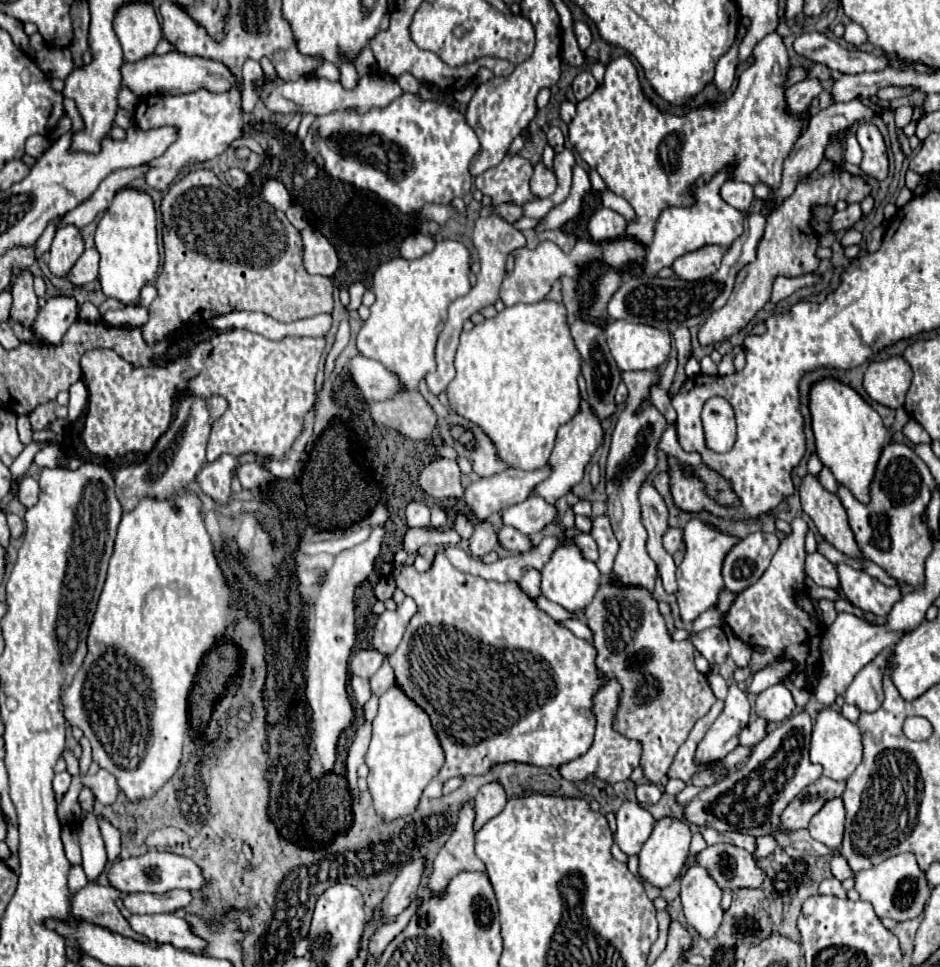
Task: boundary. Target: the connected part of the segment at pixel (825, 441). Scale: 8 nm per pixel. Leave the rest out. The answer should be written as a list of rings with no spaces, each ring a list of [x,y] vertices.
[[[822,379],[820,383],[812,385],[810,391],[810,411],[812,411],[812,429],[816,435],[816,451],[818,451],[818,459],[822,461],[824,467],[828,467],[832,471],[832,475],[838,479],[840,485],[844,485],[846,489],[852,491],[852,495],[868,505],[870,497],[868,497],[868,485],[872,483],[872,473],[876,471],[876,461],[884,449],[884,445],[890,441],[890,437],[896,431],[901,431],[902,427],[908,422],[909,415],[904,408],[896,410],[894,424],[891,428],[884,427],[880,415],[848,385],[836,381],[836,379]]]

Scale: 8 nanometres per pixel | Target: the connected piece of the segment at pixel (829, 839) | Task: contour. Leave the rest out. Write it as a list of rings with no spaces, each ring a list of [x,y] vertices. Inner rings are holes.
[[[842,799],[828,801],[810,821],[810,835],[830,849],[840,849],[844,835],[844,803]]]

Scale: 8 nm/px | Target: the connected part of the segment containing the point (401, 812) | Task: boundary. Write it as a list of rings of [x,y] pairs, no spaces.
[[[392,685],[382,697],[380,697],[380,707],[378,707],[378,715],[372,721],[372,741],[368,747],[368,753],[364,757],[370,773],[368,773],[368,791],[372,795],[374,801],[374,809],[376,813],[382,817],[384,823],[392,823],[400,817],[406,817],[408,813],[416,811],[416,805],[422,797],[422,791],[426,789],[426,785],[438,775],[440,767],[444,765],[444,751],[438,743],[438,737],[432,731],[430,719],[428,715],[414,705],[400,689],[398,685]]]

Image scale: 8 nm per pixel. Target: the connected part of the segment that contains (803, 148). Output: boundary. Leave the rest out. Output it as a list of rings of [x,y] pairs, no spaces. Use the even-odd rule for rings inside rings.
[[[852,99],[852,101],[848,101],[848,103],[834,103],[834,105],[830,105],[828,109],[820,111],[818,115],[814,115],[814,117],[810,119],[808,131],[806,131],[804,135],[800,135],[800,139],[796,141],[792,153],[790,153],[788,159],[784,161],[782,183],[780,183],[780,187],[776,187],[776,189],[772,191],[774,203],[780,205],[786,197],[790,197],[790,195],[794,193],[798,181],[804,179],[808,173],[812,173],[812,171],[822,163],[822,159],[824,159],[824,149],[826,149],[828,139],[830,139],[832,133],[840,133],[842,129],[846,129],[846,127],[850,127],[852,123],[858,123],[858,121],[862,121],[862,119],[864,119],[864,121],[870,121],[874,115],[876,115],[876,111],[868,109],[860,99]],[[850,117],[852,117],[852,119],[850,119]]]

